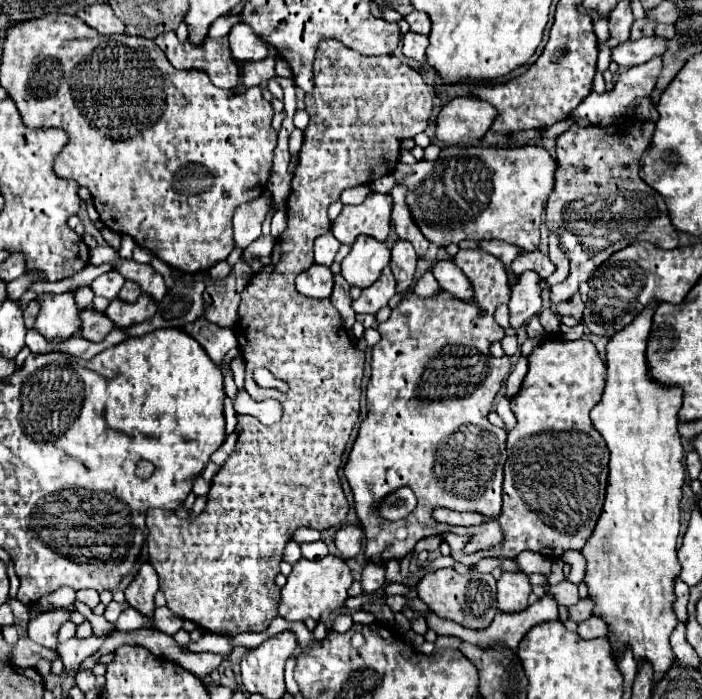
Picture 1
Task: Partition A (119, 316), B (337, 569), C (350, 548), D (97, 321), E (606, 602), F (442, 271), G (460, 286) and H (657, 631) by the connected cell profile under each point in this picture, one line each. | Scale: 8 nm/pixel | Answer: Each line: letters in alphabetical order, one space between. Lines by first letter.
A
B
C
D
E H
F G

